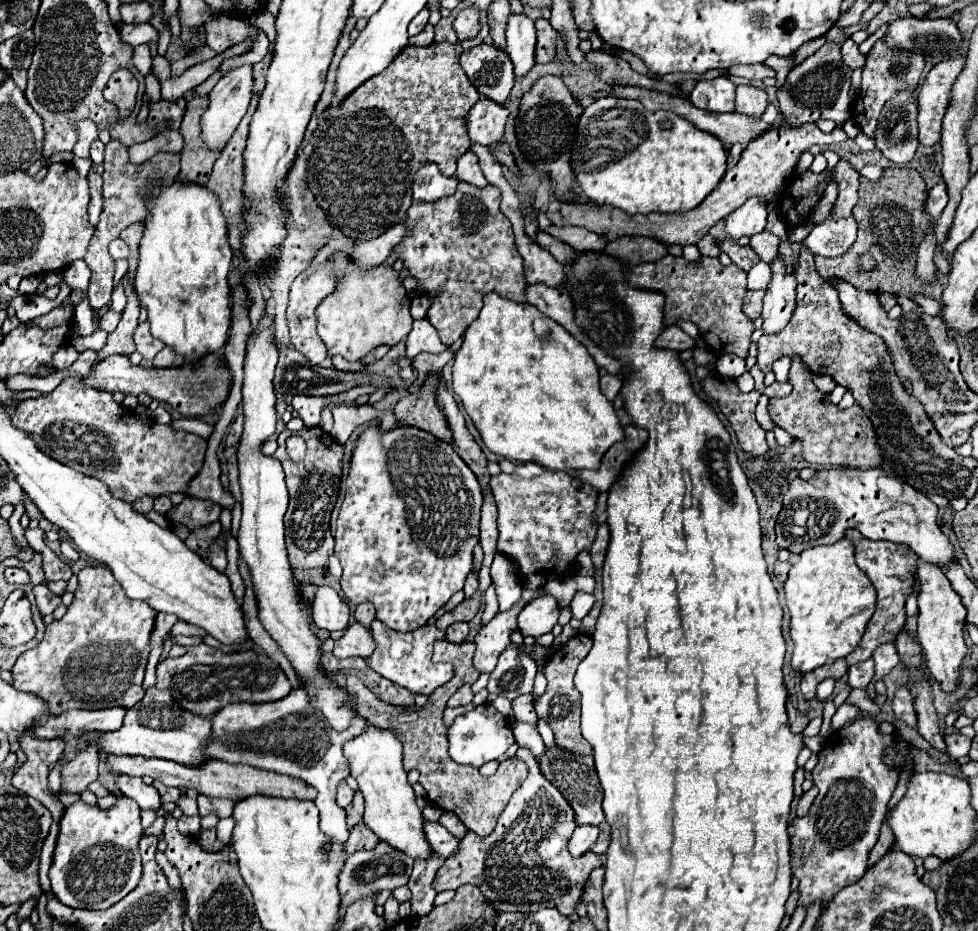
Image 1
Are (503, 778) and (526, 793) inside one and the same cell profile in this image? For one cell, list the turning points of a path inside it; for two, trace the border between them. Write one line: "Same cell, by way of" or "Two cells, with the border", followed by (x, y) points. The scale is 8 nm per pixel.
Two cells, with the border (498, 822), (515, 790), (523, 784), (528, 776), (528, 768), (525, 762), (516, 759)

